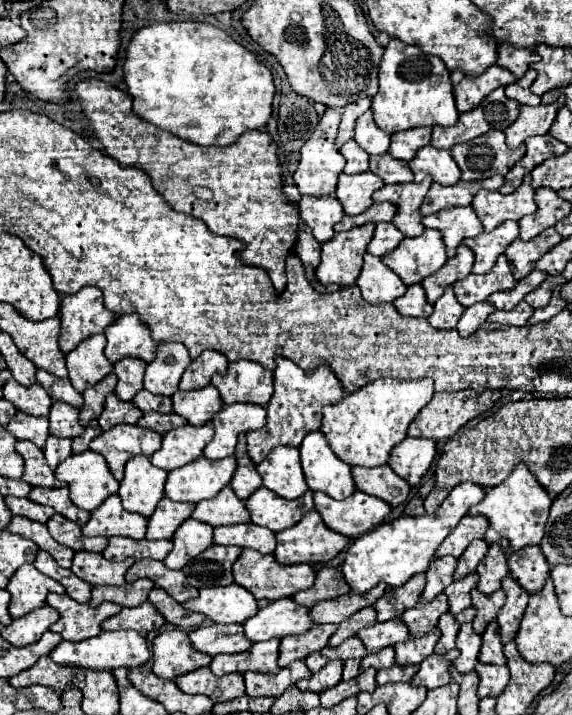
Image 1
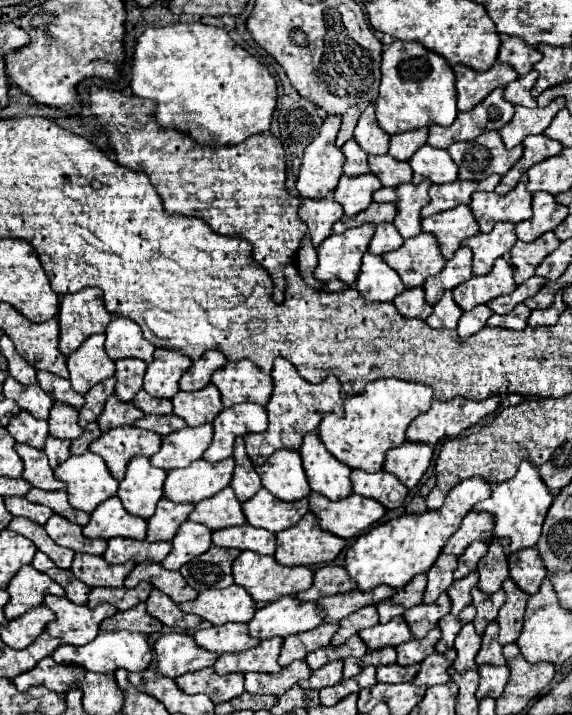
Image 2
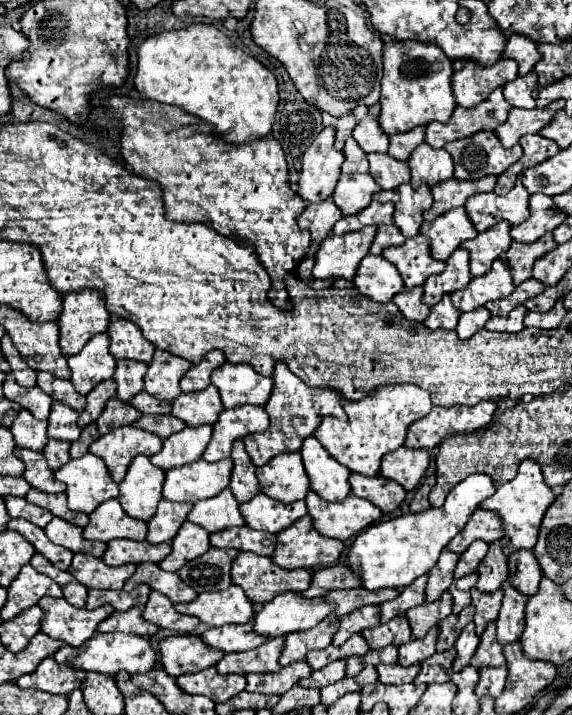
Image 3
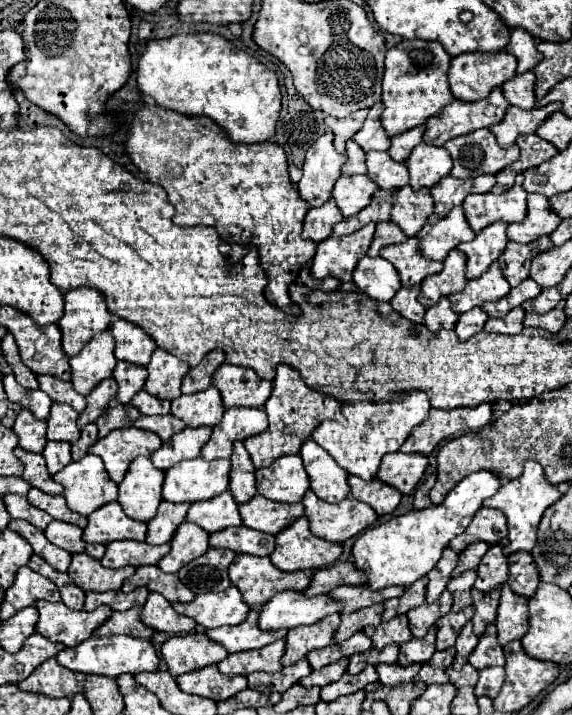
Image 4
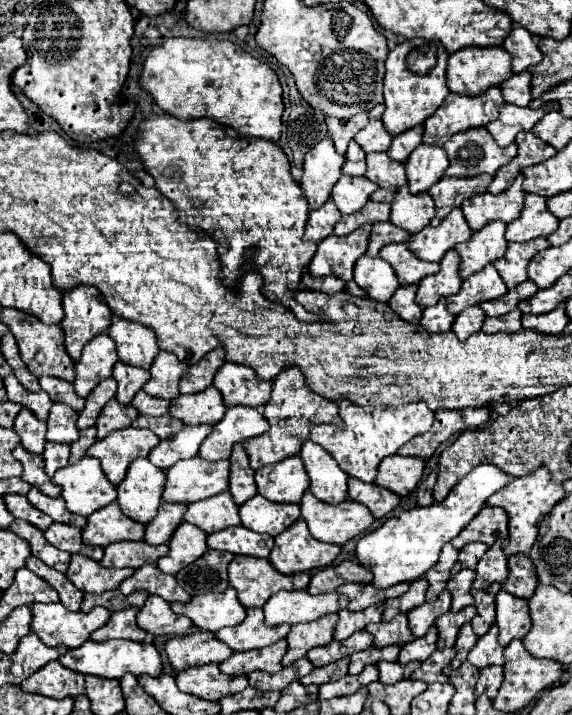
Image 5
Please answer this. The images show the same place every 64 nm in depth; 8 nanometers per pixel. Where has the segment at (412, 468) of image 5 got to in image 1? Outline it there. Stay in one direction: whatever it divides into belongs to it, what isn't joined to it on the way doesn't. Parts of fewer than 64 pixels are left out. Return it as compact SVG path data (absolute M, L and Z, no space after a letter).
M406 438L390 452L388 466L410 486L416 486L430 468L434 456L436 456L436 444L432 440Z

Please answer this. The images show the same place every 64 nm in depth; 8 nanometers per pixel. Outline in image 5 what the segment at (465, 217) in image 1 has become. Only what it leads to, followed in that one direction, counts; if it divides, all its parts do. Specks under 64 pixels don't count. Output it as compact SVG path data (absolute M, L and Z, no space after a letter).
M460 208L450 212L440 226L426 226L420 232L412 234L408 240L408 248L426 262L440 262L442 256L460 242L470 240L472 230Z

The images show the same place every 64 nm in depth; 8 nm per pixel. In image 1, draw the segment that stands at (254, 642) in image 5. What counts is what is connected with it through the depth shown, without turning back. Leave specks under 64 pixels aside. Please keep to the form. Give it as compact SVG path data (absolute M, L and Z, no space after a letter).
M212 624L200 626L188 634L192 646L210 656L236 654L252 648L252 642L244 636L242 624Z

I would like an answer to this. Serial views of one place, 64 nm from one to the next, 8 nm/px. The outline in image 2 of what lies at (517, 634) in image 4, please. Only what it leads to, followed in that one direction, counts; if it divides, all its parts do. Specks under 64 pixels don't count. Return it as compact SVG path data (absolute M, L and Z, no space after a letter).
M510 578L504 580L502 584L504 592L506 592L506 602L498 612L498 640L500 644L508 644L508 642L516 642L520 632L522 632L522 620L524 620L524 608L528 602L528 594L524 594Z

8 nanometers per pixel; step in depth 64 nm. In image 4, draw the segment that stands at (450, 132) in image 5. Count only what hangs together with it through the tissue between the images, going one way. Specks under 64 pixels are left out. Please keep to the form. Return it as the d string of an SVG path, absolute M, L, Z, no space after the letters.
M492 88L490 96L476 102L452 100L438 116L426 120L424 142L432 146L444 146L450 138L474 132L478 128L490 128L504 118L508 102L500 88Z

